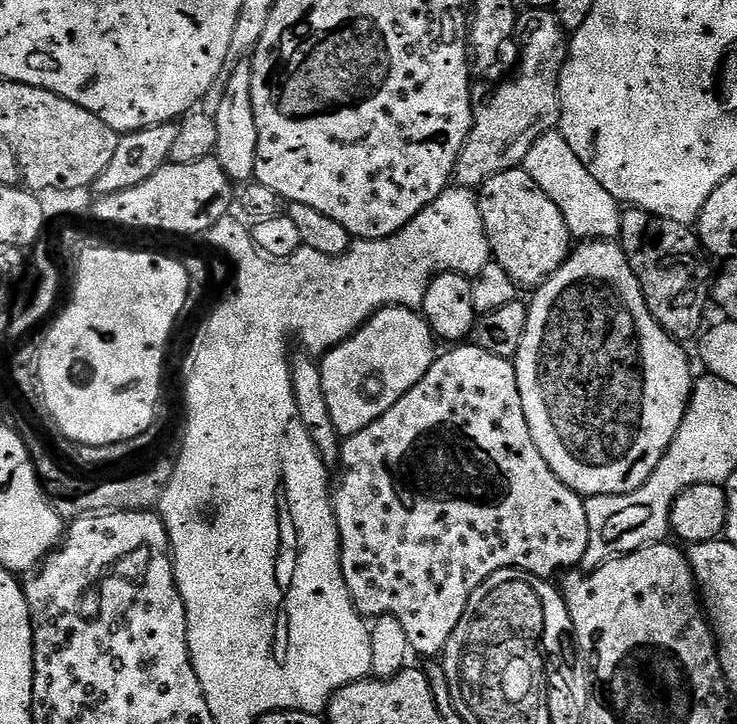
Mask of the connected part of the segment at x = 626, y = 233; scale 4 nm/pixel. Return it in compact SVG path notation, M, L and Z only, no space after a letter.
M629 207L620 217L618 243L630 262L630 270L634 270L638 278L650 314L659 322L662 330L674 340L695 341L701 331L700 323L704 320L704 311L707 310L708 304L710 308L710 276L708 280L710 260L702 251L699 235L687 224L663 220L662 217L650 214L641 208Z

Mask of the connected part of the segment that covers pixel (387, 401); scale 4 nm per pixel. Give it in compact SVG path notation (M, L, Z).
M389 306L375 312L350 338L346 338L338 346L323 353L319 361L322 374L322 390L326 393L326 406L330 410L330 418L342 438L358 434L358 430L366 430L370 422L382 418L402 394L406 394L430 370L430 366L438 355L438 344L432 334L432 327L424 321L419 311L410 308Z

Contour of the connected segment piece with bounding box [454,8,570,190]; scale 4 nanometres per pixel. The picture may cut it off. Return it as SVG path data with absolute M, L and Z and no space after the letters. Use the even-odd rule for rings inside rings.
M552 8L521 11L518 24L522 36L524 32L524 44L522 40L512 84L501 83L488 105L475 109L472 129L454 173L455 183L461 188L479 190L485 180L521 167L526 154L530 154L530 146L560 123L560 72L568 61L569 33L558 22Z

